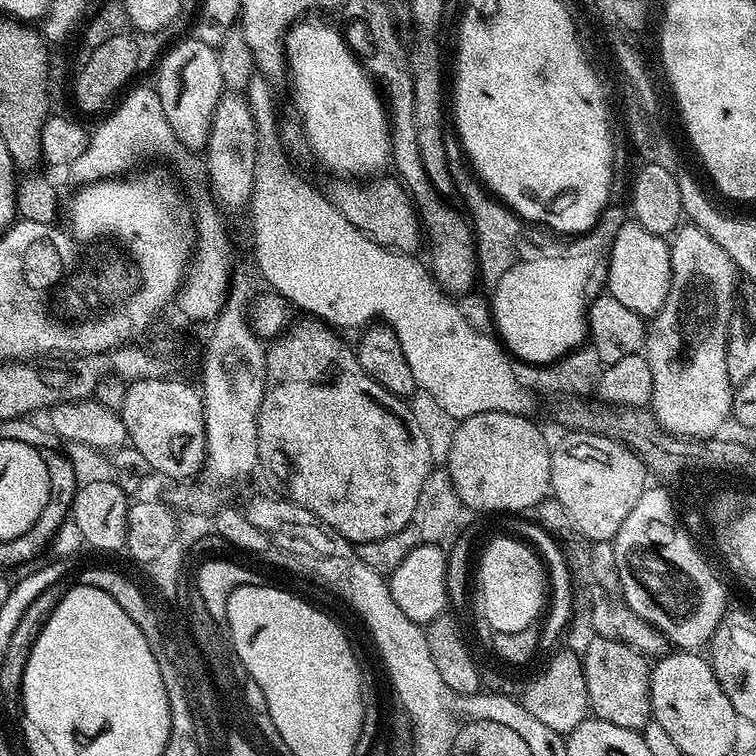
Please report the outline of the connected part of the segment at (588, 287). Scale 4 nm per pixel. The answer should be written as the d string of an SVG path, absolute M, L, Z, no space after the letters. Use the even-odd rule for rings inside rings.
M622 207L619 212L610 212L605 208L608 216L600 215L604 224L597 220L591 230L596 234L592 234L592 284L528 284L528 280L520 280L520 268L514 266L491 289L490 311L495 331L500 331L499 339L515 359L547 365L581 347L586 338L588 305L605 291L608 282L604 260L610 262L614 238L618 238L618 230L624 225L620 220L623 210ZM608 220L616 220L616 224L608 224Z

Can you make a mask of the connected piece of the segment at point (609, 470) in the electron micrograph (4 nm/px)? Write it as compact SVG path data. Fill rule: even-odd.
M569 431L557 444L551 445L550 456L550 492L555 500L565 507L566 514L572 519L573 526L588 540L611 542L616 539L622 522L626 522L626 514L634 510L638 498L642 498L650 475L636 453L624 444L600 437L598 434Z

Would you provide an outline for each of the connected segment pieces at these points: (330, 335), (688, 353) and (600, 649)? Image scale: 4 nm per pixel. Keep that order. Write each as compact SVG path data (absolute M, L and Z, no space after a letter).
M300 318L297 322L289 323L288 327L276 337L275 340L271 341L267 345L265 354L265 392L262 394L262 402L260 412L257 414L257 454L259 456L259 463L264 466L265 470L272 476L277 476L280 480L288 480L288 492L287 495L292 500L296 501L306 510L312 511L322 523L326 524L327 527L332 528L336 533L339 534L342 539L351 542L353 545L365 544L371 540L377 540L378 538L386 538L386 534L394 534L398 530L402 530L402 526L406 526L406 522L410 522L410 518L414 514L414 506L418 506L418 494L422 494L422 486L426 482L429 472L434 467L434 461L432 461L432 455L434 455L434 449L428 444L426 436L422 434L421 427L417 425L414 420L414 414L409 408L409 401L399 396L393 395L392 392L383 388L378 382L374 382L374 378L370 378L370 374L366 374L366 370L362 370L362 366L358 362L355 351L351 347L347 348L342 341L339 340L337 333L333 331L329 325L315 319L315 318Z
M684 226L679 229L671 237L670 247L670 270L672 271L672 281L670 282L670 290L666 294L666 302L662 306L662 310L658 310L656 315L651 317L650 323L647 325L647 339L643 343L643 351L648 357L648 365L650 366L650 378L654 378L654 390L652 391L652 399L650 401L650 409L657 416L658 422L667 432L671 432L679 437L715 437L720 427L732 415L732 393L734 385L726 370L726 346L728 345L728 333L732 327L734 313L738 308L738 296L736 300L736 276L738 277L738 269L736 263L730 258L730 254L726 254L726 250L722 250L722 246L718 246L718 242L714 242L714 238L710 238L700 228L695 226Z
M596 636L582 651L582 663L591 715L597 720L614 722L614 726L622 726L631 732L643 730L652 720L649 657L622 641Z

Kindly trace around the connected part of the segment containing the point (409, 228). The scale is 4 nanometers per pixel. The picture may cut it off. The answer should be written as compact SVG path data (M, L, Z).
M372 178L368 184L336 184L330 191L332 205L340 211L358 230L362 230L383 248L393 248L396 252L415 253L422 237L422 225L414 211L414 205L399 179L380 180Z

